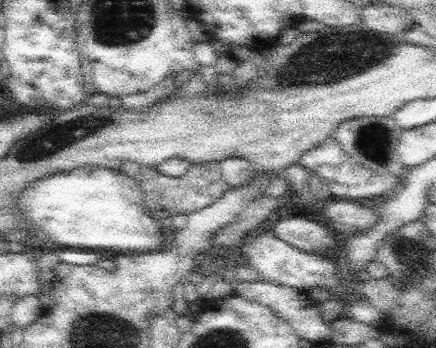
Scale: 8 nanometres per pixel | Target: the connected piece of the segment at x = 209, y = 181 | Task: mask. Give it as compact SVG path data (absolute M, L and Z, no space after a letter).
M217 161L203 162L201 165L191 165L184 176L172 178L161 175L157 168L141 167L141 187L144 195L144 205L153 218L162 222L176 214L190 215L193 212L211 206L223 197L229 190Z

